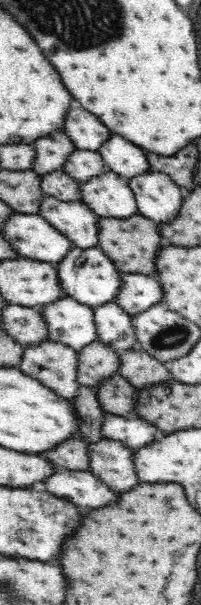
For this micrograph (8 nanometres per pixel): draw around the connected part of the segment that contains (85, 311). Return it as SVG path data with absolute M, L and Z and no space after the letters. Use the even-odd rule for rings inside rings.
M70 297L40 308L48 327L48 338L80 350L99 340L92 307Z

